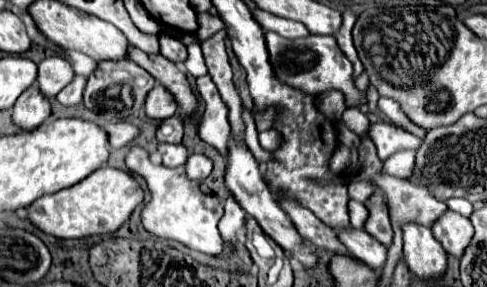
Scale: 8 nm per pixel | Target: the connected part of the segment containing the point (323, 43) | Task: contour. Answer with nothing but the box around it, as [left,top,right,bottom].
[265,33,365,108]

